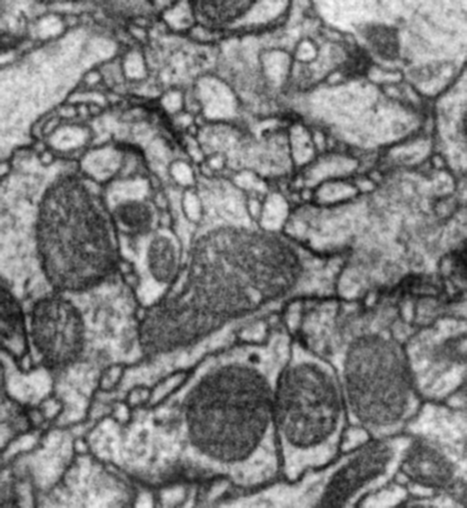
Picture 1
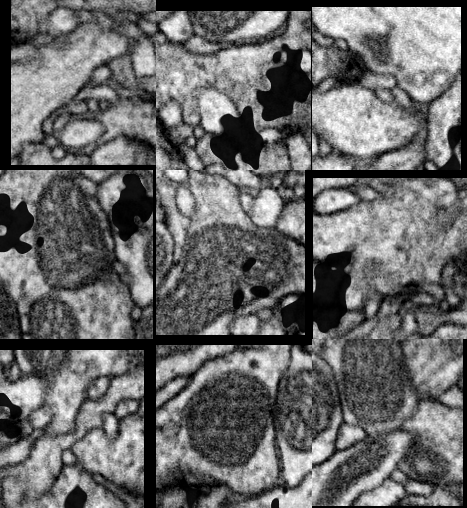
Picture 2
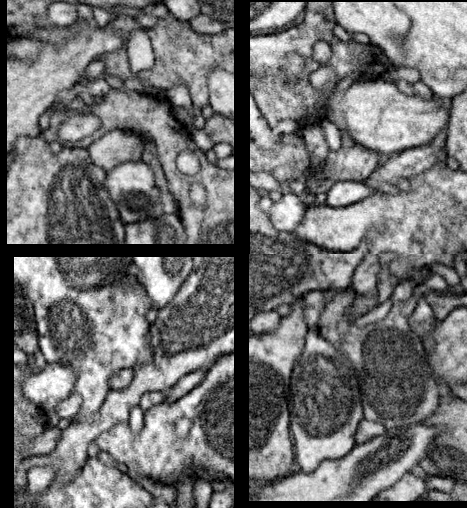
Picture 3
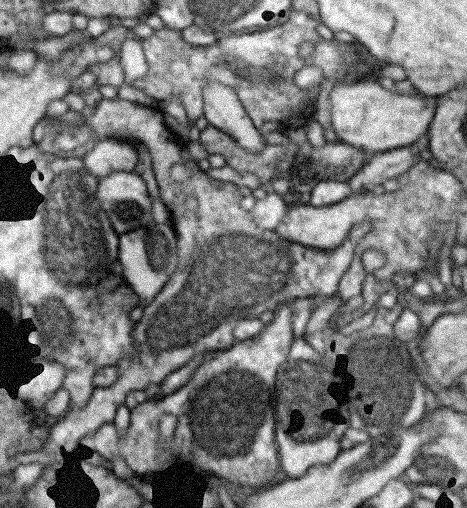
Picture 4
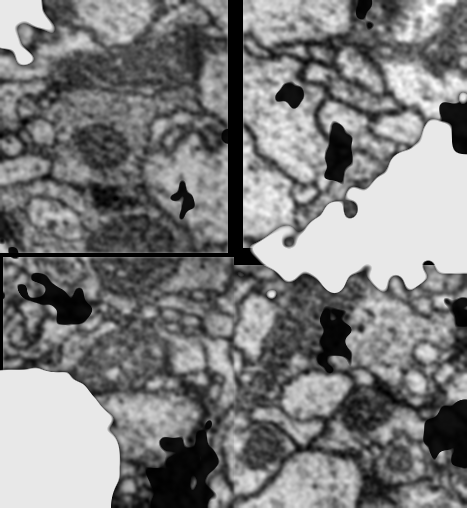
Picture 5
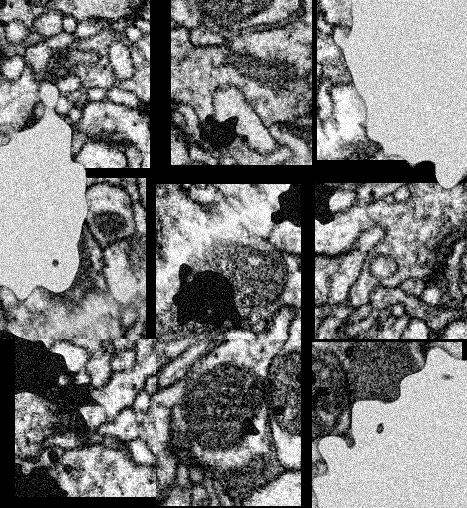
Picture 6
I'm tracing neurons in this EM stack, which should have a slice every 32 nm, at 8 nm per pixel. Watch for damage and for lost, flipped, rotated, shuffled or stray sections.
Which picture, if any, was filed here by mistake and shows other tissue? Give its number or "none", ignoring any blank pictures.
5

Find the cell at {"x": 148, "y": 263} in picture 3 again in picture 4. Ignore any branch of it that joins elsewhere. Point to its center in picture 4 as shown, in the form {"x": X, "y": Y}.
{"x": 149, "y": 257}

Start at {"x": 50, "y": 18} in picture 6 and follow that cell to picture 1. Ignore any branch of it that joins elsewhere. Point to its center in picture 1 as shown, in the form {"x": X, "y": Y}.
{"x": 45, "y": 27}

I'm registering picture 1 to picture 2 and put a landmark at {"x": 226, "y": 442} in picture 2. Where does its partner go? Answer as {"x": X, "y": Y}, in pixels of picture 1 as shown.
{"x": 226, "y": 436}

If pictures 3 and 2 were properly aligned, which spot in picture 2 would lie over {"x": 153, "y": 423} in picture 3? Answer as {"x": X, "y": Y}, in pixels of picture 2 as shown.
{"x": 127, "y": 432}

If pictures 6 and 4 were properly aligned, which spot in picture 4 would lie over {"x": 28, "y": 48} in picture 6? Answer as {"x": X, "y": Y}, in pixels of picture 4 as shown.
{"x": 40, "y": 45}

